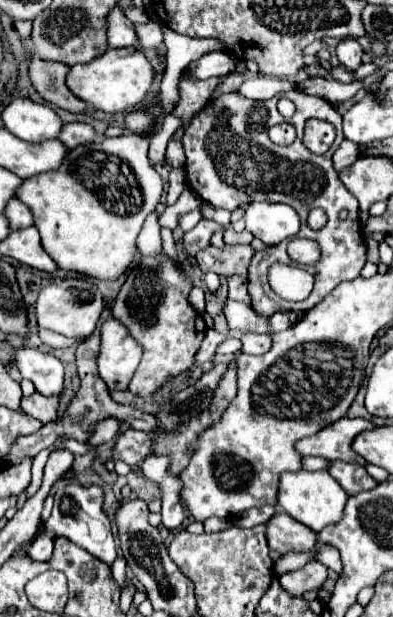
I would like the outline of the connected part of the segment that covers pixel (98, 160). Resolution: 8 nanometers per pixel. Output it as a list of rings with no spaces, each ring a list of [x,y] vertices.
[[[163,25],[165,31],[165,47],[167,47],[167,71],[161,81],[161,115],[155,119],[149,133],[127,133],[115,139],[97,139],[91,145],[81,145],[69,151],[63,165],[53,173],[41,173],[31,179],[25,179],[23,185],[17,191],[17,199],[21,199],[25,205],[33,209],[35,227],[41,233],[43,249],[49,253],[49,257],[59,265],[63,271],[77,271],[87,277],[103,279],[103,281],[115,281],[119,279],[131,265],[137,249],[137,235],[147,219],[147,215],[155,209],[157,199],[163,193],[163,181],[157,169],[149,161],[149,139],[161,129],[163,119],[177,107],[179,101],[179,89],[177,79],[181,77],[181,71],[201,55],[209,51],[219,51],[221,41],[213,39],[199,39],[199,37],[185,37],[175,31],[171,31],[167,25]]]

